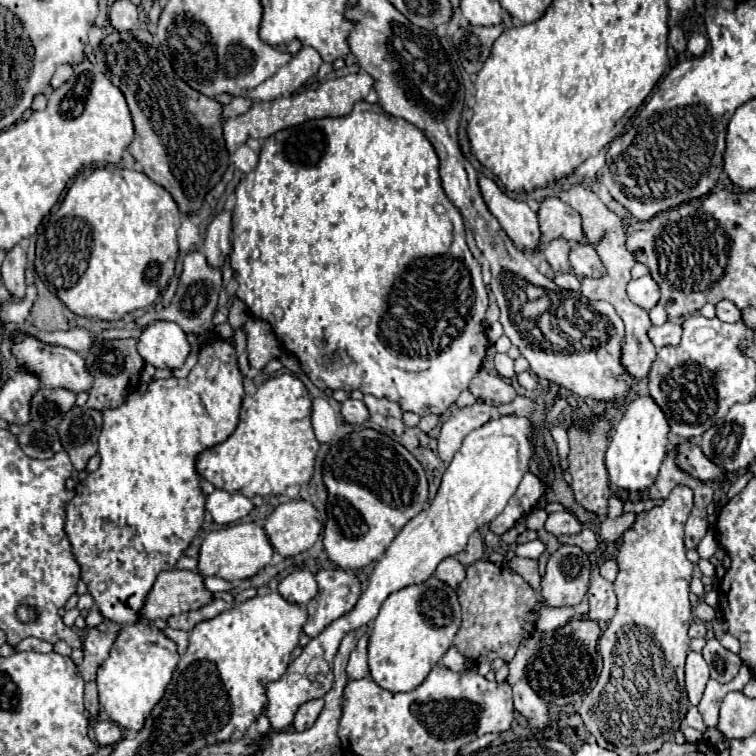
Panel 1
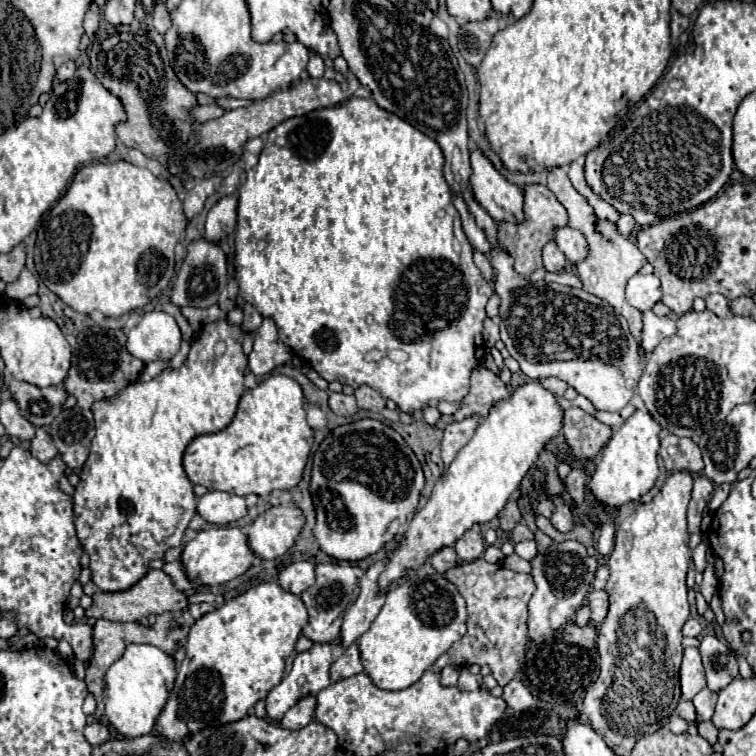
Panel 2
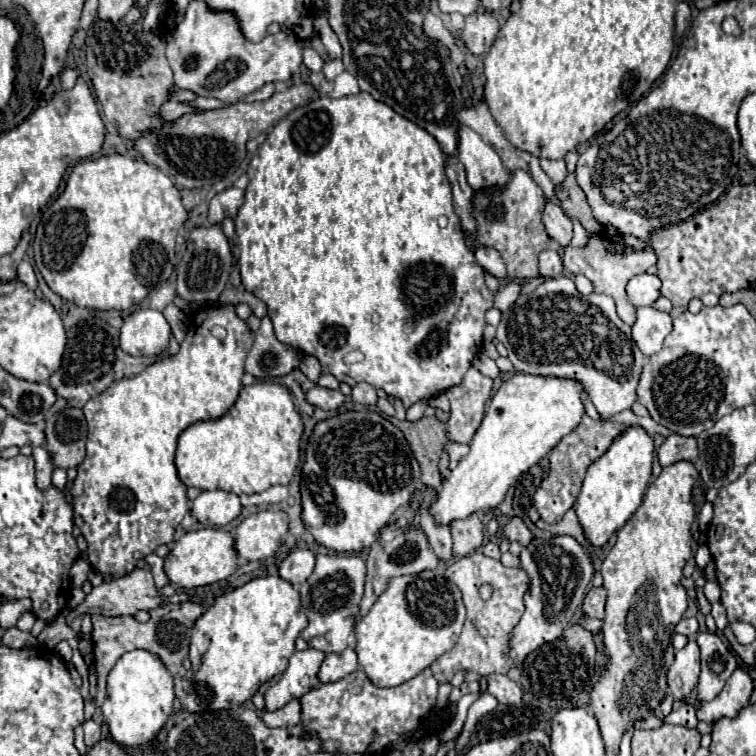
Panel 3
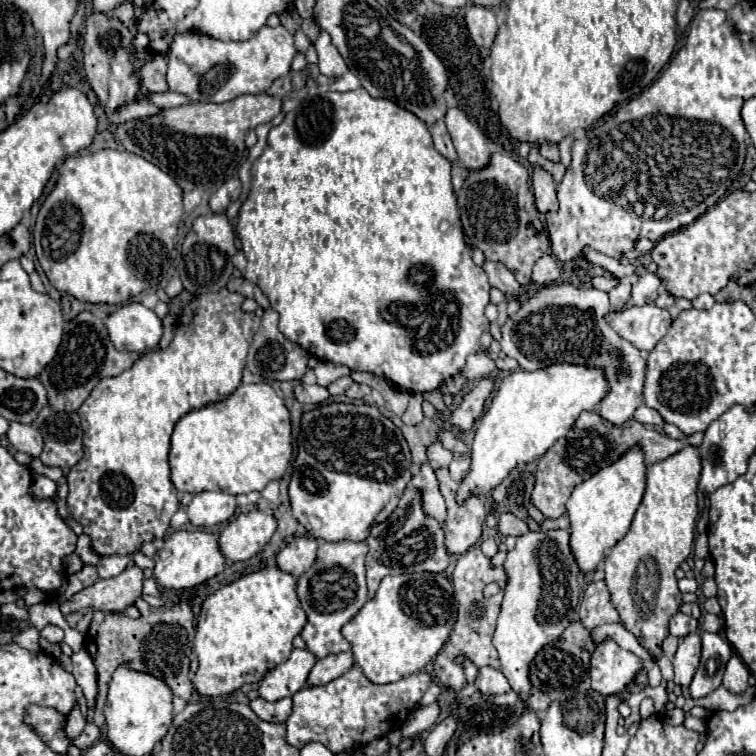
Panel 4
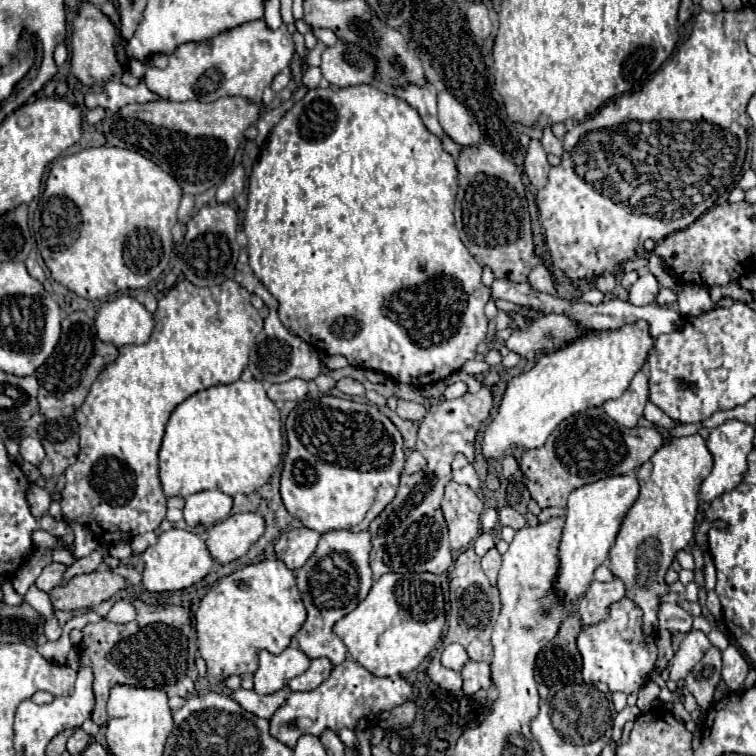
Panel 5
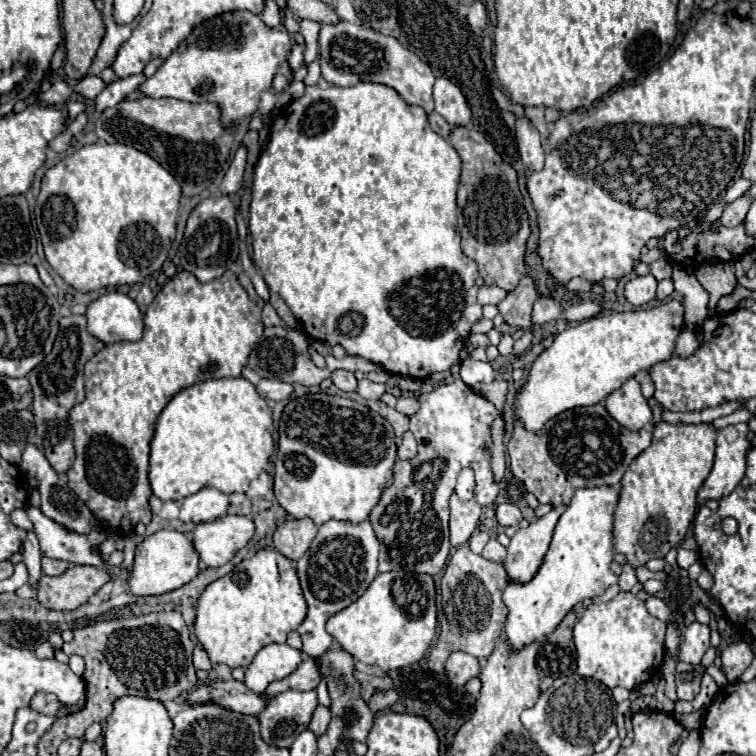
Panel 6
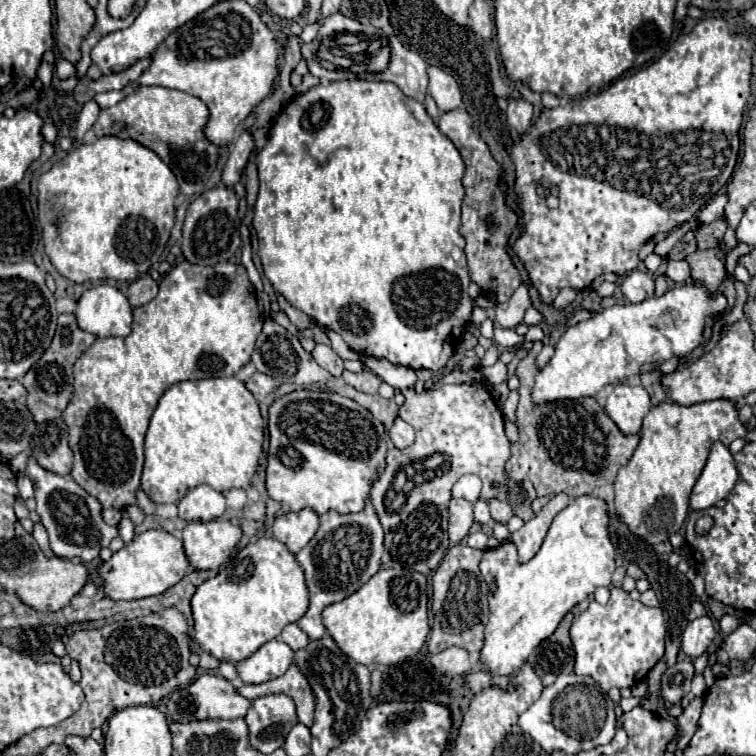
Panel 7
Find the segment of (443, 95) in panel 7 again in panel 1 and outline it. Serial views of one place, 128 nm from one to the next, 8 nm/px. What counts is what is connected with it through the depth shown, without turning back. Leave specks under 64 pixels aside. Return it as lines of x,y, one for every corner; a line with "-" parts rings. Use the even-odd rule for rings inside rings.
480,176
478,184
488,210
500,222
502,230
510,236
510,240
520,250
534,248
540,240
540,230
538,230
538,218
530,210
530,206
522,200
508,198
500,190
500,186
486,176

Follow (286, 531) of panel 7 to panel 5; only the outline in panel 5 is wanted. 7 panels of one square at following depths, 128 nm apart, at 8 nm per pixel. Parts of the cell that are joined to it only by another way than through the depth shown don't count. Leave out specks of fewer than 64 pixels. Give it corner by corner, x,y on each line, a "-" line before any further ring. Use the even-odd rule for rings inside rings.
292,528
288,532
282,532
276,540
276,556
286,562
288,568
296,570
300,568
316,550
316,544
320,540
320,534
310,528

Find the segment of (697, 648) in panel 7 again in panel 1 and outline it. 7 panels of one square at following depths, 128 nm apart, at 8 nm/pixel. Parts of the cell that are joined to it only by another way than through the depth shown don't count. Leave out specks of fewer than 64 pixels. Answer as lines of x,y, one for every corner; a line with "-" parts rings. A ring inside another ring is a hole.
688,652
686,658
686,692
692,706
696,706
704,694
706,682
708,682
708,664
704,662
702,654

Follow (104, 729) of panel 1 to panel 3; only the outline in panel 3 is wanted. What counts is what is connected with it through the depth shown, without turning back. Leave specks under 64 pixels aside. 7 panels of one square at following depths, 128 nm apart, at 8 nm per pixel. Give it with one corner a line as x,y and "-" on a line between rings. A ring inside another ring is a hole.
86,720
84,722
84,742
86,746
94,746
100,740
100,726
94,720

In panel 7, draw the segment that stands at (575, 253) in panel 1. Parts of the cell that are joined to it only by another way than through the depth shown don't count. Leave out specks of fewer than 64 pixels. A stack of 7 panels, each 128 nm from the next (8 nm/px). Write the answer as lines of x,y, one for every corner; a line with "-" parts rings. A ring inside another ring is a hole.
508,98
506,120
516,134
524,134
526,128
532,124
532,104
524,98

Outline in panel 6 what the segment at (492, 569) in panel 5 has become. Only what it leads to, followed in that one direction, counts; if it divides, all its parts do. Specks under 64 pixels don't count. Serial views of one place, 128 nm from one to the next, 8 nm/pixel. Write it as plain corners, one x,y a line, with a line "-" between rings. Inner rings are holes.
490,538
490,542
482,550
482,556
488,560
494,560
494,562
502,562
506,556
506,548
496,538

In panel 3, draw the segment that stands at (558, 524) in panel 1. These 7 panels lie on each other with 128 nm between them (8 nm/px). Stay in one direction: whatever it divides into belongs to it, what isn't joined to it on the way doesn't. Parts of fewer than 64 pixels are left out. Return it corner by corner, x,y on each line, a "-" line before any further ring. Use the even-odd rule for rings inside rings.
582,416
582,422
568,434
564,436
556,448
550,452
550,470
548,476
542,480
534,494
534,506
544,522
560,522
562,516
574,506
574,500
580,492
586,468
594,464
612,444
620,432
624,432
628,426
612,420
592,420
590,416

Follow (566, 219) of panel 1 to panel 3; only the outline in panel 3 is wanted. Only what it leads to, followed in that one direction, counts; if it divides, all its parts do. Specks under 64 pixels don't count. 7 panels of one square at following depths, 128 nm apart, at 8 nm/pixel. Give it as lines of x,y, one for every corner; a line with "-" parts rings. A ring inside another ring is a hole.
514,170
510,174
510,182
506,186
492,186
492,188
482,188
476,190
472,196
472,216
476,220
476,236
480,246
486,248
496,248
500,256
504,258
508,266
508,276
510,280
530,280
538,276
538,254
546,250
546,228
542,224
542,210
544,210
544,192
542,188
532,180
530,172
526,170

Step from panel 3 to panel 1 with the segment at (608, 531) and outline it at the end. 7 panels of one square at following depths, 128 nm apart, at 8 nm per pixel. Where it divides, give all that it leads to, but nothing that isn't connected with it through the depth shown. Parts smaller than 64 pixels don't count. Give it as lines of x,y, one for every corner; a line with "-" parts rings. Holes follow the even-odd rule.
648,394
630,402
622,420
614,428
606,450
606,470
610,476
610,484
628,492
648,490
656,482
660,464
668,452
668,432
670,426
666,422
666,416

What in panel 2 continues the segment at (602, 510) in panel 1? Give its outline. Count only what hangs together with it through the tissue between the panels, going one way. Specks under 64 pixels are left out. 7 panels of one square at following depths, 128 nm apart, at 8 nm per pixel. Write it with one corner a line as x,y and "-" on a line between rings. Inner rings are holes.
574,468
574,470
566,476
564,484
566,484
566,490
568,490
568,494
572,496
574,502
582,502
584,494
586,494
586,482
588,482
588,478
586,478
584,468

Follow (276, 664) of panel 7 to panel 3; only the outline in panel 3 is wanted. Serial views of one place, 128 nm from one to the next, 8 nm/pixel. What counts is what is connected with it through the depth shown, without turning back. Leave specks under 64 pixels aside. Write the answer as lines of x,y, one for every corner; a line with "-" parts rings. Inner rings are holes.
314,648
294,652
286,672
278,678
276,684
272,684
266,690
266,694
264,694
266,708
278,710
284,704
288,704
290,700
300,698
308,690
320,686
320,680
316,674
318,674
322,660
324,660
324,652
314,650

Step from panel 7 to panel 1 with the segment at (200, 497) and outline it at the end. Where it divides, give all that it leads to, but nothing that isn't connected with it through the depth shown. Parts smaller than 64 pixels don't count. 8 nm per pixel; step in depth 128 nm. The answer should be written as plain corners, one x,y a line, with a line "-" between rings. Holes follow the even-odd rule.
214,490
206,496
206,510
216,524
232,524
250,514
254,504
244,494
230,494
226,490

